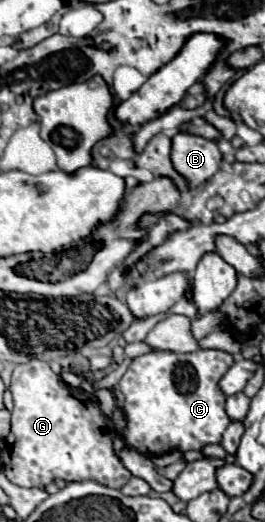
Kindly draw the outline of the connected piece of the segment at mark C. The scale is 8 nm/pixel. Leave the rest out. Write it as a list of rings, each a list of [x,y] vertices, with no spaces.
[[[199,349],[193,353],[169,353],[169,351],[151,351],[149,355],[141,355],[133,359],[131,367],[123,375],[119,389],[125,395],[125,413],[127,413],[127,443],[129,447],[145,453],[147,457],[155,457],[167,451],[191,451],[201,449],[209,443],[219,443],[223,431],[231,423],[225,413],[225,397],[219,391],[219,379],[231,367],[233,357],[225,351],[207,351]]]

